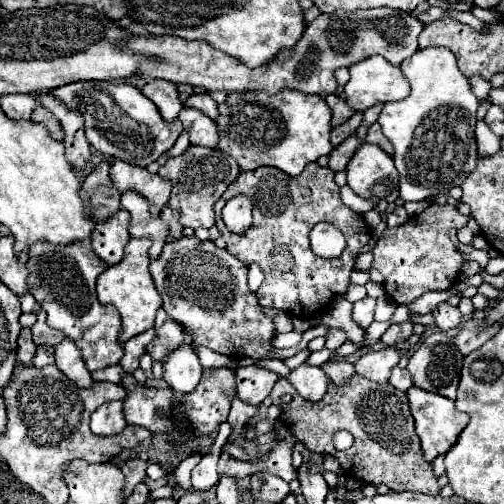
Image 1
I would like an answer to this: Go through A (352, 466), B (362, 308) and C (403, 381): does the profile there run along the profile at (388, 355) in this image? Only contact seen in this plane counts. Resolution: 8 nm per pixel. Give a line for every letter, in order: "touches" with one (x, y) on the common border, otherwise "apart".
A: touches (370, 379)
B: apart
C: touches (390, 373)

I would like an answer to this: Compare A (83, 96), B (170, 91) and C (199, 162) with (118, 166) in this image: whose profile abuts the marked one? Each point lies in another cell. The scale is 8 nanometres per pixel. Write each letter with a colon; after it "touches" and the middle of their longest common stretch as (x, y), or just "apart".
A: touches (128, 162)
B: apart
C: touches (170, 185)

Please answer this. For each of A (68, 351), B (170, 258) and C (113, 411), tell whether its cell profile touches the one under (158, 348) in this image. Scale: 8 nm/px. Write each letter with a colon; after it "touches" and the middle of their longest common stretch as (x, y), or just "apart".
A: apart
B: touches (184, 328)
C: apart

